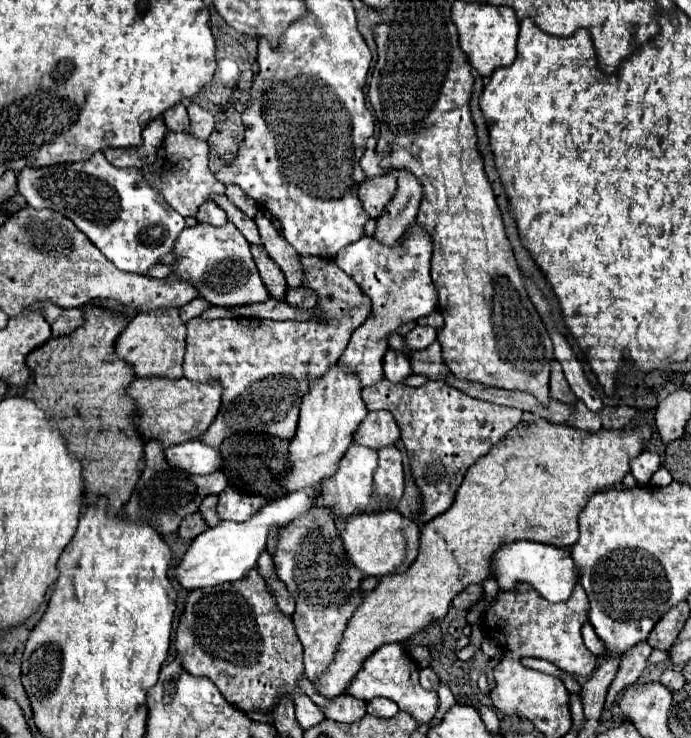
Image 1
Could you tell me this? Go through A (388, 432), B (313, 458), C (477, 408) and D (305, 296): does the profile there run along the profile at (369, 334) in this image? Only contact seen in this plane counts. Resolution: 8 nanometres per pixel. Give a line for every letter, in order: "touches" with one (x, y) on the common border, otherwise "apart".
A: apart
B: touches (351, 372)
C: touches (373, 384)
D: apart

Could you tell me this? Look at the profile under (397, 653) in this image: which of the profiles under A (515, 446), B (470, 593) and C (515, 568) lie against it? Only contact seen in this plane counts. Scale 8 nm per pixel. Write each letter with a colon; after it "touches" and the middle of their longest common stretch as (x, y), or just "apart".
A: touches (365, 660)
B: apart
C: apart

